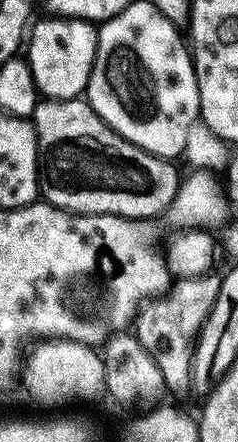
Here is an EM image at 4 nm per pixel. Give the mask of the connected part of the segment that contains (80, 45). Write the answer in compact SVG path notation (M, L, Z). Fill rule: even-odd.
M48 16L45 19L45 22L37 21L31 27L26 42L28 71L32 73L36 89L45 99L57 102L81 97L88 89L90 72L96 59L97 27L80 18Z

